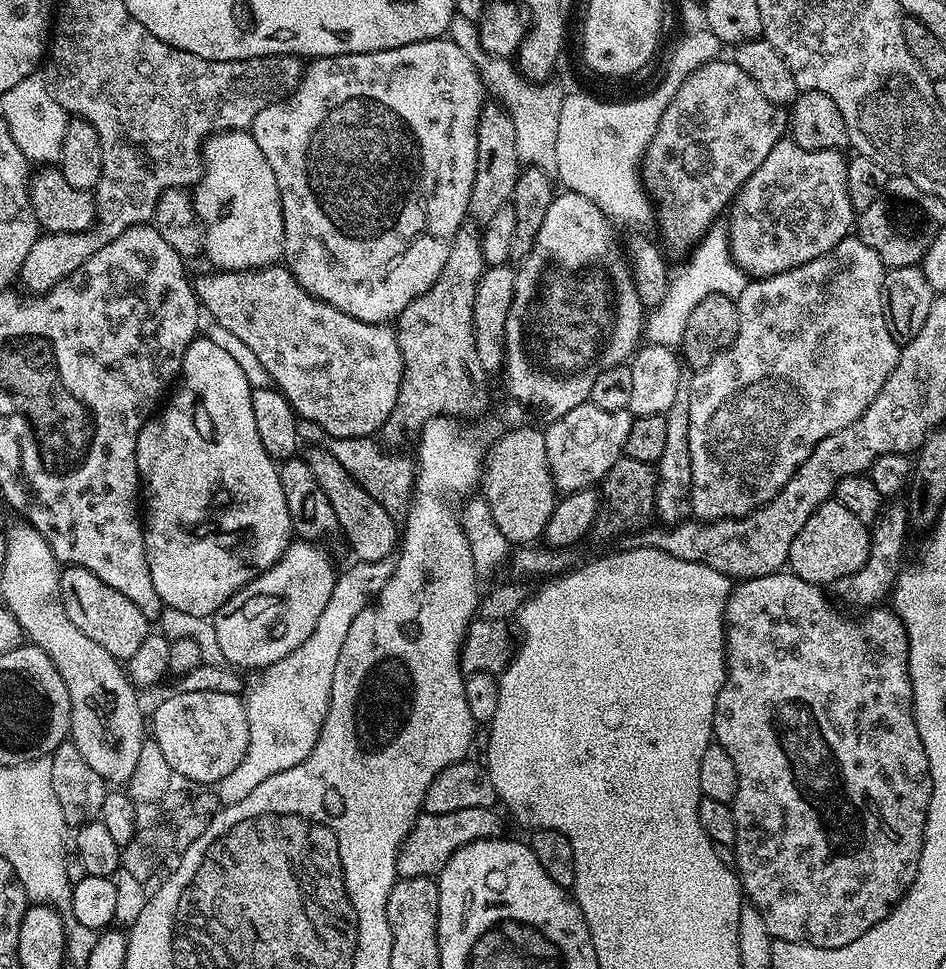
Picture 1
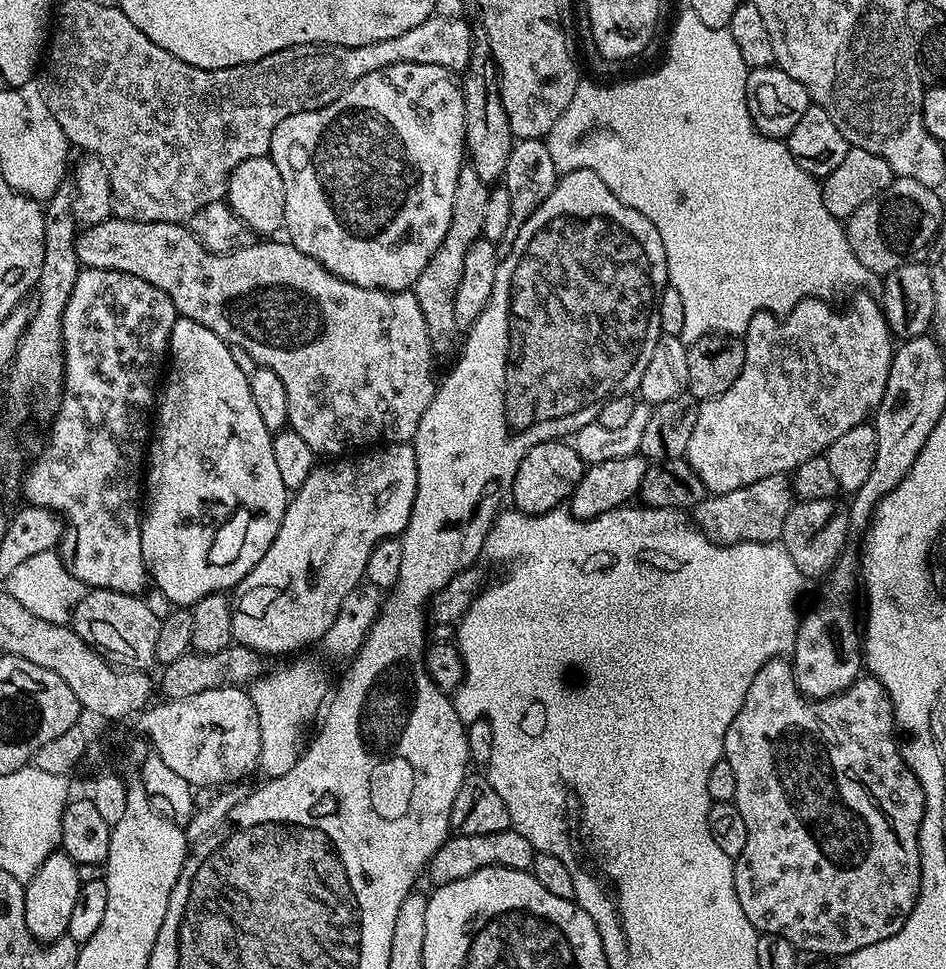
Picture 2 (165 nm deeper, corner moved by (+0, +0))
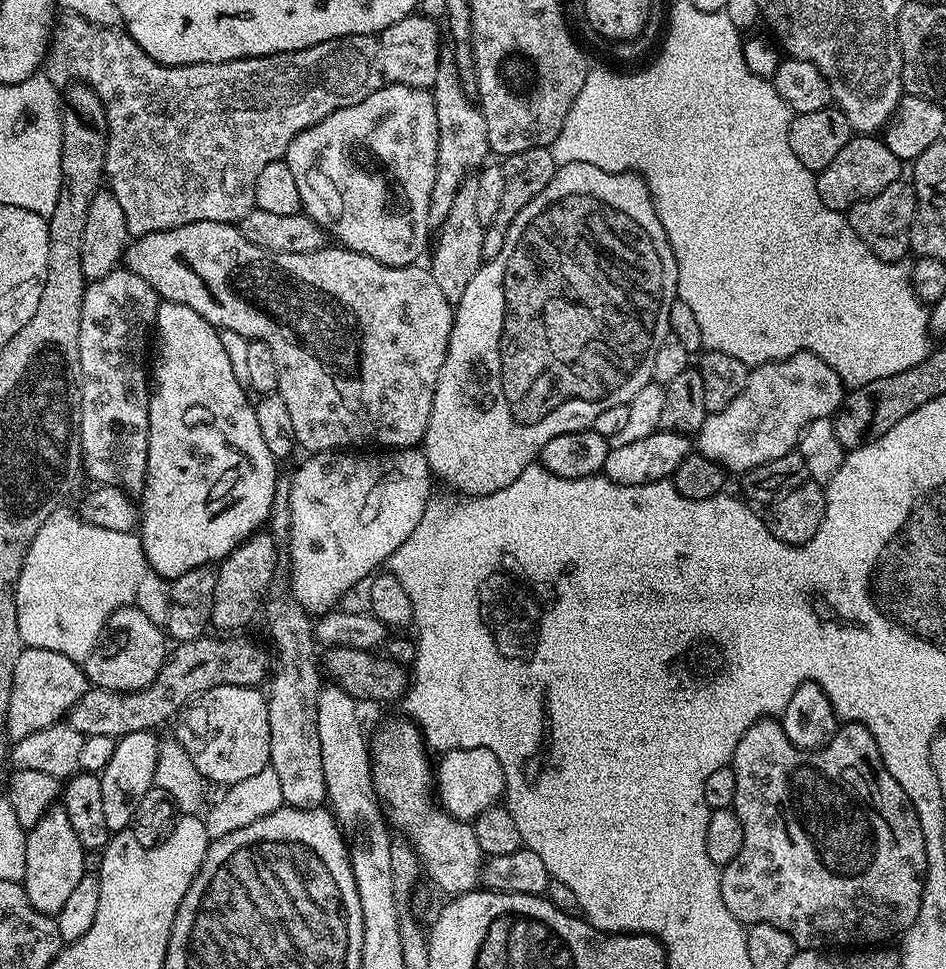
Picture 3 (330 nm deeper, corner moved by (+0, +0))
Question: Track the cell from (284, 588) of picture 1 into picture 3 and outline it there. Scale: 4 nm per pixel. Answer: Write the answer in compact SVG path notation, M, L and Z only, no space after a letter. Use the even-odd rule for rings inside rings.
M419 447L384 450L380 456L353 454L348 450L314 452L300 464L290 479L290 530L286 537L292 559L292 588L295 600L309 614L333 611L340 599L359 580L367 581L414 534L422 514L434 495L434 477Z

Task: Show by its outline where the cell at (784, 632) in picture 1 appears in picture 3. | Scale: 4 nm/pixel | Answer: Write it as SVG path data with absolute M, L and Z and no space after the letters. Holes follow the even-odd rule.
M761 718L750 725L746 734L742 734L742 742L738 742L730 766L734 770L736 783L732 808L738 814L738 822L742 822L742 850L738 850L738 858L734 858L734 862L723 865L720 893L726 910L730 910L730 914L734 914L741 925L778 926L778 930L786 930L786 934L794 938L797 949L800 950L860 950L865 946L883 945L891 936L899 937L908 931L914 918L918 918L918 910L922 906L924 875L928 869L926 842L916 811L906 798L902 786L894 782L894 774L886 770L882 754L878 750L878 742L874 742L867 724L845 723L825 748L807 752L805 748L794 746L794 742L786 738L784 727L775 719Z

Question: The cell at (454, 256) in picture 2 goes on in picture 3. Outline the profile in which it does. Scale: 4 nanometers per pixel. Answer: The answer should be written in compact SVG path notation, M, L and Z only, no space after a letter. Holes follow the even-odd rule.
M441 59L430 91L438 110L438 158L434 170L434 190L430 194L428 227L439 230L442 222L446 222L446 214L450 214L450 205L458 195L462 182L469 179L471 172L468 171L471 168L479 169L489 159L490 149L486 138L486 118L480 113L473 97L464 89L460 75L456 73L455 59Z

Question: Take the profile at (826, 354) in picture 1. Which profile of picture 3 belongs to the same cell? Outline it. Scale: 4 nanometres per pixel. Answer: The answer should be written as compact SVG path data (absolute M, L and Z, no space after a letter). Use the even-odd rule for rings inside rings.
M799 352L785 360L755 365L748 373L742 394L738 394L730 406L713 412L704 419L704 424L694 437L695 447L706 458L723 464L729 473L749 472L754 466L774 462L774 458L782 458L782 454L793 451L800 443L800 431L818 418L835 414L845 395L846 385L840 375L813 352Z

